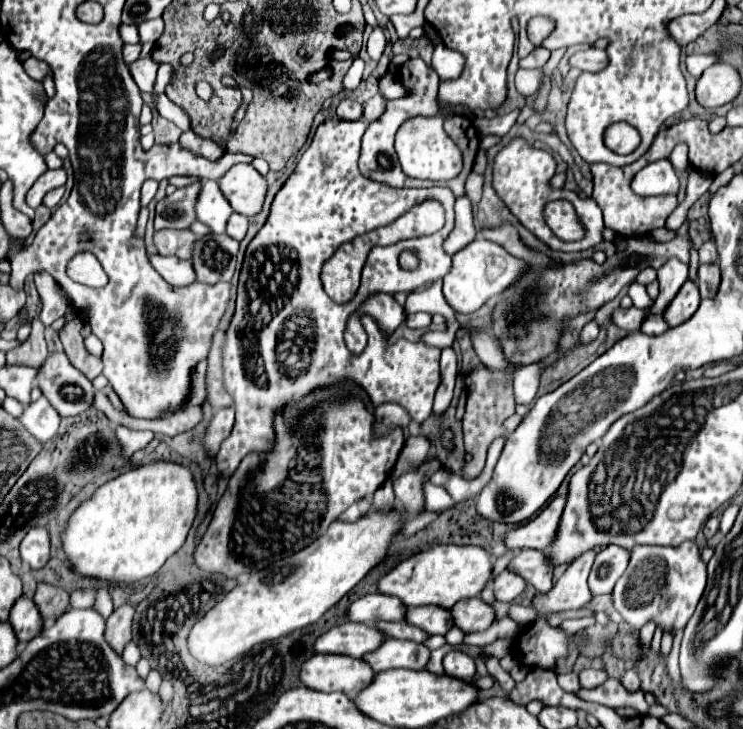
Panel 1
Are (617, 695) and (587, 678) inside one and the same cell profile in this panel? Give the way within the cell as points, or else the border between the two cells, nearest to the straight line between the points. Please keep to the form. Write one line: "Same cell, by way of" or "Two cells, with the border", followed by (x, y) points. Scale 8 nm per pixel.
Two cells, with the border (581, 688), (588, 690), (594, 689), (595, 687), (602, 685), (608, 678)

